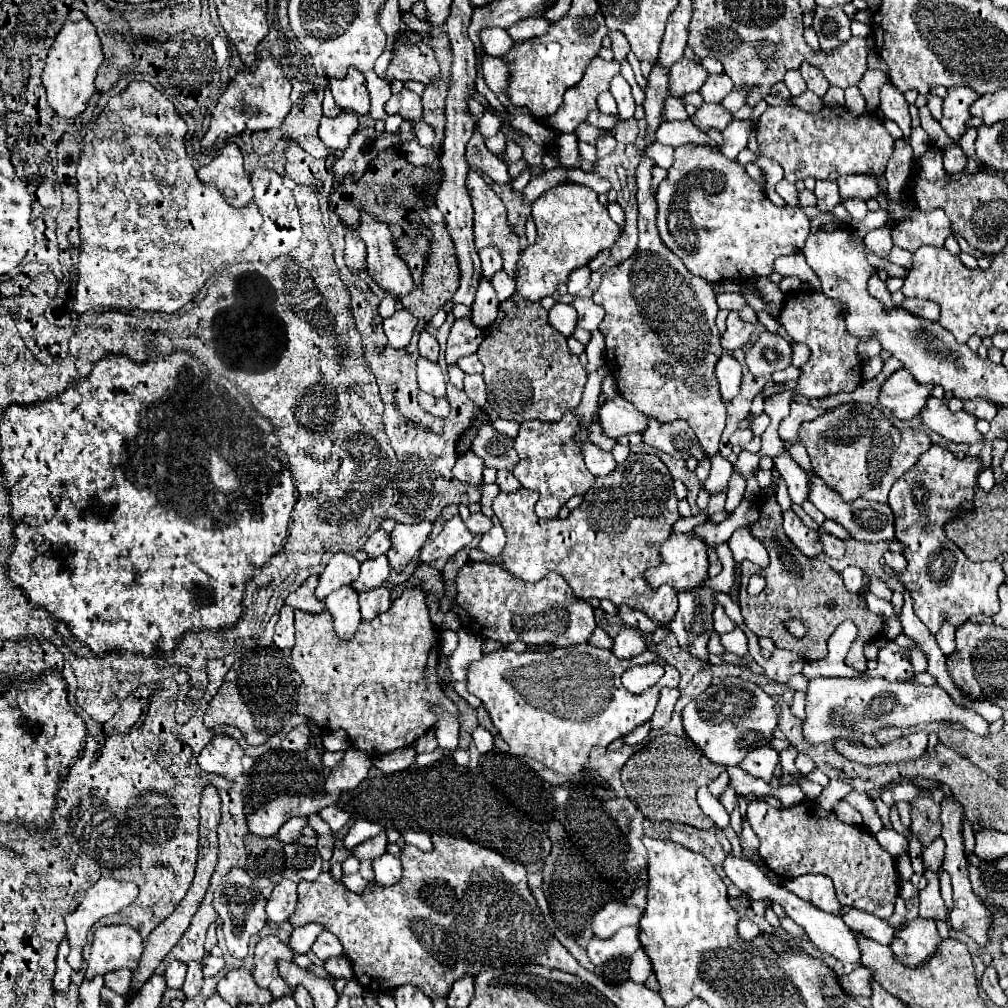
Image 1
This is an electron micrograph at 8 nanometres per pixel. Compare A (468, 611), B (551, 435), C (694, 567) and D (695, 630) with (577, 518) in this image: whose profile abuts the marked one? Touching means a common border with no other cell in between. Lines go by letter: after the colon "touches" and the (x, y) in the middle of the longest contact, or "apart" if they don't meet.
A: touches (543, 576)
B: touches (535, 504)
C: touches (657, 566)
D: touches (677, 608)

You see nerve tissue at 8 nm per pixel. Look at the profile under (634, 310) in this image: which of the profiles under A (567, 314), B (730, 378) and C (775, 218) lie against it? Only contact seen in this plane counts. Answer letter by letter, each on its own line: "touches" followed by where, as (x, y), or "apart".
A: apart
B: touches (717, 378)
C: touches (673, 251)

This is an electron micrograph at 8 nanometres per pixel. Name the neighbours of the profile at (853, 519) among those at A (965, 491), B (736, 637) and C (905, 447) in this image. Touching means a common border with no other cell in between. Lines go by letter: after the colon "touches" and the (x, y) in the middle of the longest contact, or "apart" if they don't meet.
A: touches (894, 518)
B: apart
C: touches (841, 495)

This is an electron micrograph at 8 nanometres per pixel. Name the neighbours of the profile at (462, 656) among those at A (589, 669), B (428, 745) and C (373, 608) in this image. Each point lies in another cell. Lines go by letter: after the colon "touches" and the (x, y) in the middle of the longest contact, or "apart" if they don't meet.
A: touches (467, 683)
B: apart
C: apart

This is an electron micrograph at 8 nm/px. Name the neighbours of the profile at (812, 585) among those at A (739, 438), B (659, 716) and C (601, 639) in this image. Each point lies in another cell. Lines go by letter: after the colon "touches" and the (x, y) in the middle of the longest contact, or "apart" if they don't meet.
A: apart
B: apart
C: apart

